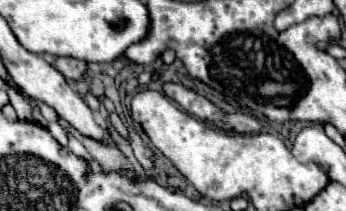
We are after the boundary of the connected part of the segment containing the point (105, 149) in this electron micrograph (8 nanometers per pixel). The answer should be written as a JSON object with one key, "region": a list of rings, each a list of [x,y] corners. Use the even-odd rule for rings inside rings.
{"region":[[[59,118],[58,123],[63,128],[68,128],[84,146],[86,146],[86,150],[90,152],[90,156],[102,166],[102,170],[118,170],[118,172],[122,172],[122,174],[128,174],[128,176],[134,176],[130,170],[124,170],[122,168],[122,152],[116,148],[116,144],[102,144],[102,142],[94,142],[94,140],[90,140],[90,138],[86,138],[86,136],[82,136],[82,134],[78,134],[74,128],[70,128],[70,124],[66,122],[64,119]]]}

